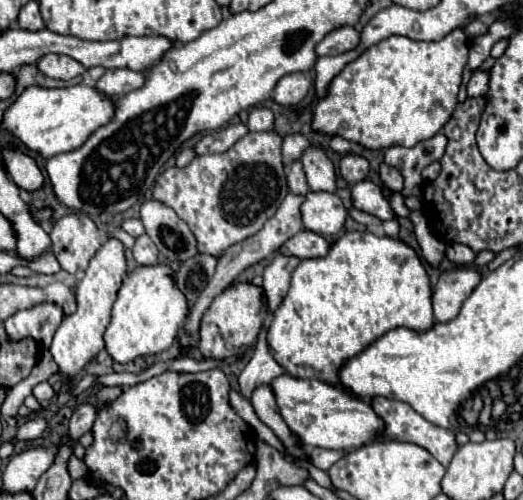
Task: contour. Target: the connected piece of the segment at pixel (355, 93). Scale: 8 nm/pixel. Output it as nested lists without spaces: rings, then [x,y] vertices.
[[[461,28],[449,32],[439,42],[415,42],[405,36],[391,36],[361,52],[349,62],[327,86],[327,94],[315,102],[311,128],[325,136],[341,136],[357,142],[369,150],[383,150],[389,146],[415,146],[421,140],[435,136],[451,118],[457,106],[457,92],[461,86],[463,68],[469,56],[469,38]]]

